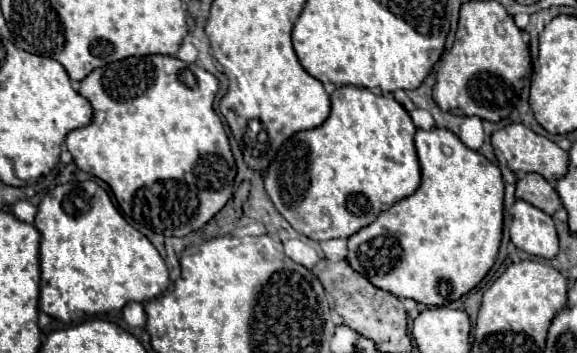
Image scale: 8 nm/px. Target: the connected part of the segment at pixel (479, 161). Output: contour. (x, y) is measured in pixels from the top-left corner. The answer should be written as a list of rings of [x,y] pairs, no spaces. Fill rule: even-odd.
[[[418,129],[414,135],[422,169],[422,183],[410,197],[398,201],[380,217],[348,239],[348,263],[372,285],[396,297],[408,297],[428,307],[448,305],[474,289],[496,261],[502,241],[502,201],[504,181],[500,169],[484,155],[468,149],[458,135],[448,129]]]

